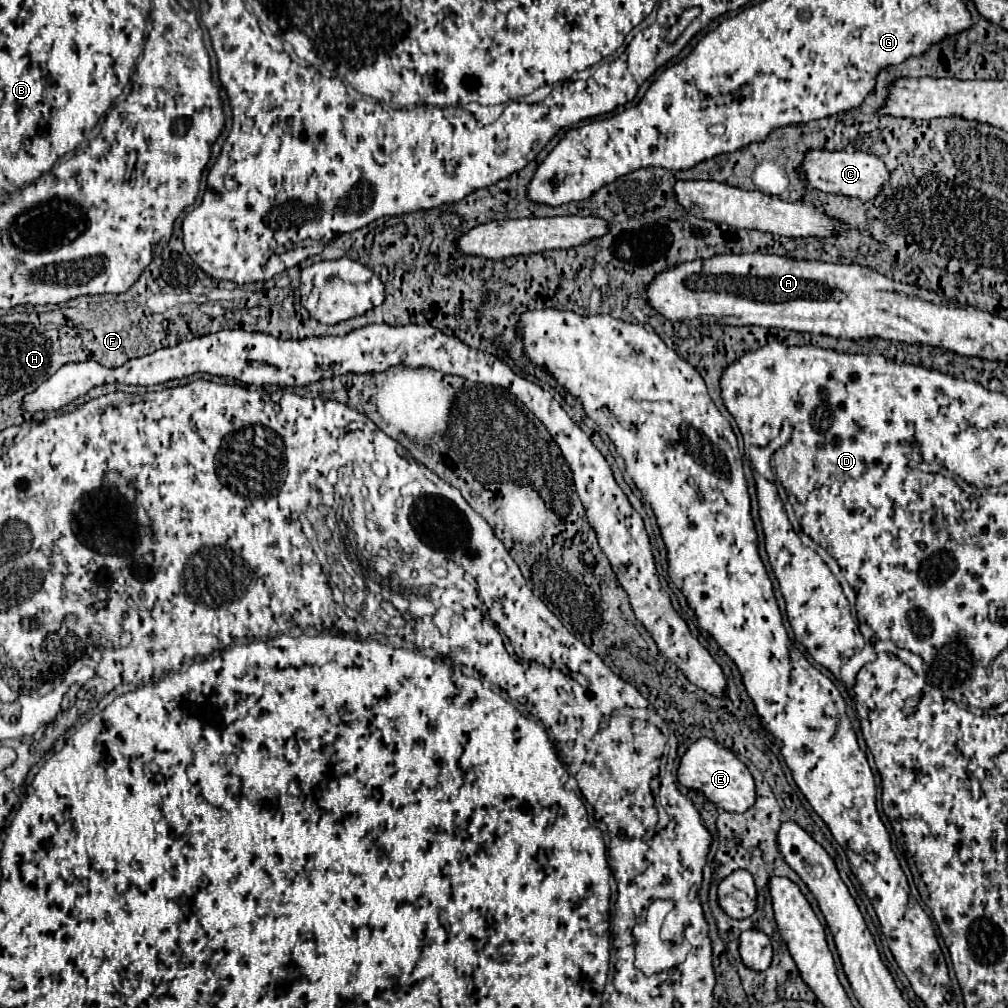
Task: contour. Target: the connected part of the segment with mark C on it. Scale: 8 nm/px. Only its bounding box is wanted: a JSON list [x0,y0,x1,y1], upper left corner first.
[801,151,889,199]

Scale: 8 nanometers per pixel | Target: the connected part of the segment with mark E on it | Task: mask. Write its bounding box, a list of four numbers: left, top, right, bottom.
[677,737,755,813]

